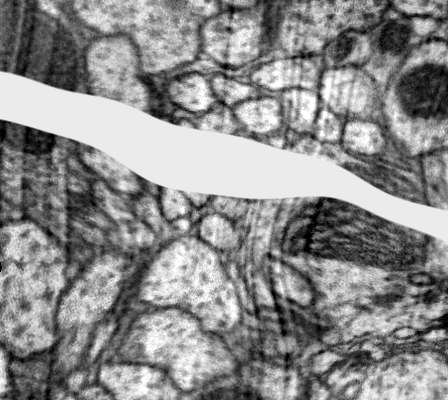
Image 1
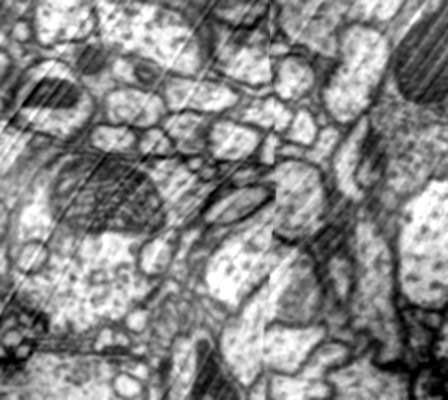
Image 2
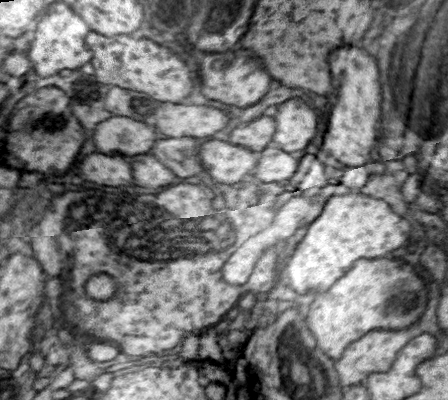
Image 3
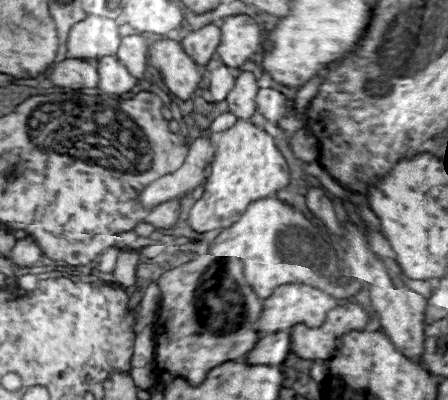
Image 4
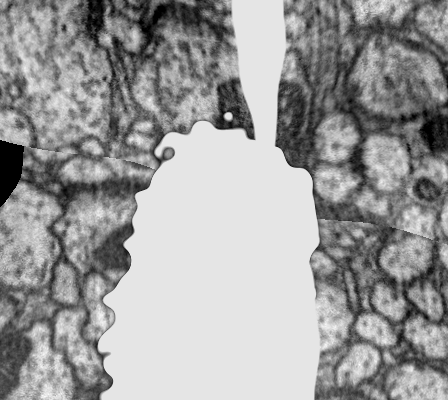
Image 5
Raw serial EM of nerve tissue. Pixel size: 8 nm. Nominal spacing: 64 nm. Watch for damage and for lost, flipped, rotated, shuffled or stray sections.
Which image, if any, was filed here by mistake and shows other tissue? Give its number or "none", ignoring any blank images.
none

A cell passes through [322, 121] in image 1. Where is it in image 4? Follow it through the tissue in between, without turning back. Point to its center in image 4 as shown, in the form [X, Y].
[114, 76]

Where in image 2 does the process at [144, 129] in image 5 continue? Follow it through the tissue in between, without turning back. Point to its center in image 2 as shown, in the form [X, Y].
[106, 338]

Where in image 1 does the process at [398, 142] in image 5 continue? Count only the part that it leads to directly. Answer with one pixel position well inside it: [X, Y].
[346, 92]

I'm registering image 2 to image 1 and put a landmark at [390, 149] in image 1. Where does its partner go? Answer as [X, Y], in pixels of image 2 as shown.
[88, 140]

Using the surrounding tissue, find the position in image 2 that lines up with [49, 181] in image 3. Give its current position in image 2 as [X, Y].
[52, 144]

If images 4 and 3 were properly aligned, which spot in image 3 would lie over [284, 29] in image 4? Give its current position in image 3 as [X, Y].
[330, 104]

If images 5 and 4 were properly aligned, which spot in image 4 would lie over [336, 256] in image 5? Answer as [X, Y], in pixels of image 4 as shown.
[188, 142]

